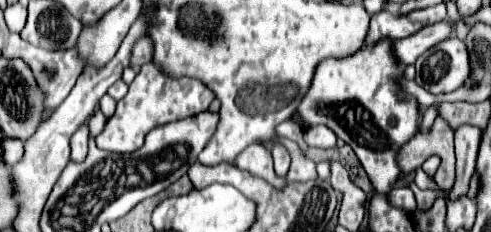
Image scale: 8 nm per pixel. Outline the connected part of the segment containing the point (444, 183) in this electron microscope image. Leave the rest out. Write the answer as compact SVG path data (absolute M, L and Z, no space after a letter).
M436 118L432 130L426 134L416 134L408 140L398 152L398 166L402 172L410 174L416 166L420 166L428 156L438 154L442 158L438 181L435 181L441 190L450 190L455 182L455 150L454 130L442 120Z

